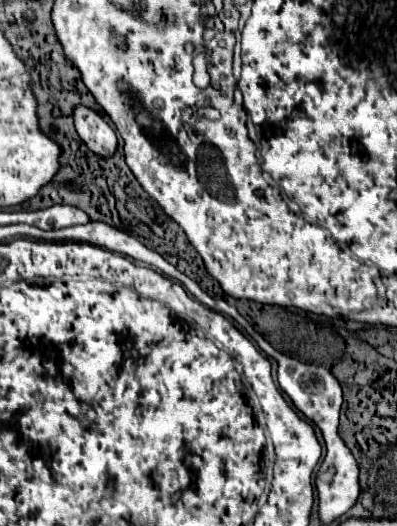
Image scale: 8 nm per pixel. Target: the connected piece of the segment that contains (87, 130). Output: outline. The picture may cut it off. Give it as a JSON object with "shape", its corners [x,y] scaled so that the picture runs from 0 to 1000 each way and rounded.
{"shape":[[[202,200],[186,207],[186,238],[202,264],[222,276],[227,287],[272,302],[297,283],[297,264],[282,241],[232,207]]]}

